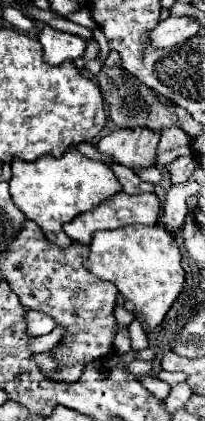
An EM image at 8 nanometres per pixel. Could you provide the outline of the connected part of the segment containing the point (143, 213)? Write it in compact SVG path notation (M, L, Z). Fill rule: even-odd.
M116 193L112 199L100 203L94 211L88 213L80 213L76 219L72 219L70 223L64 225L66 235L72 241L80 241L84 245L88 245L92 241L92 233L100 231L100 229L118 229L118 227L126 227L126 225L134 225L134 223L142 223L142 225L154 225L158 221L160 215L160 203L158 197L152 193L144 193L144 195L126 195L126 193Z

